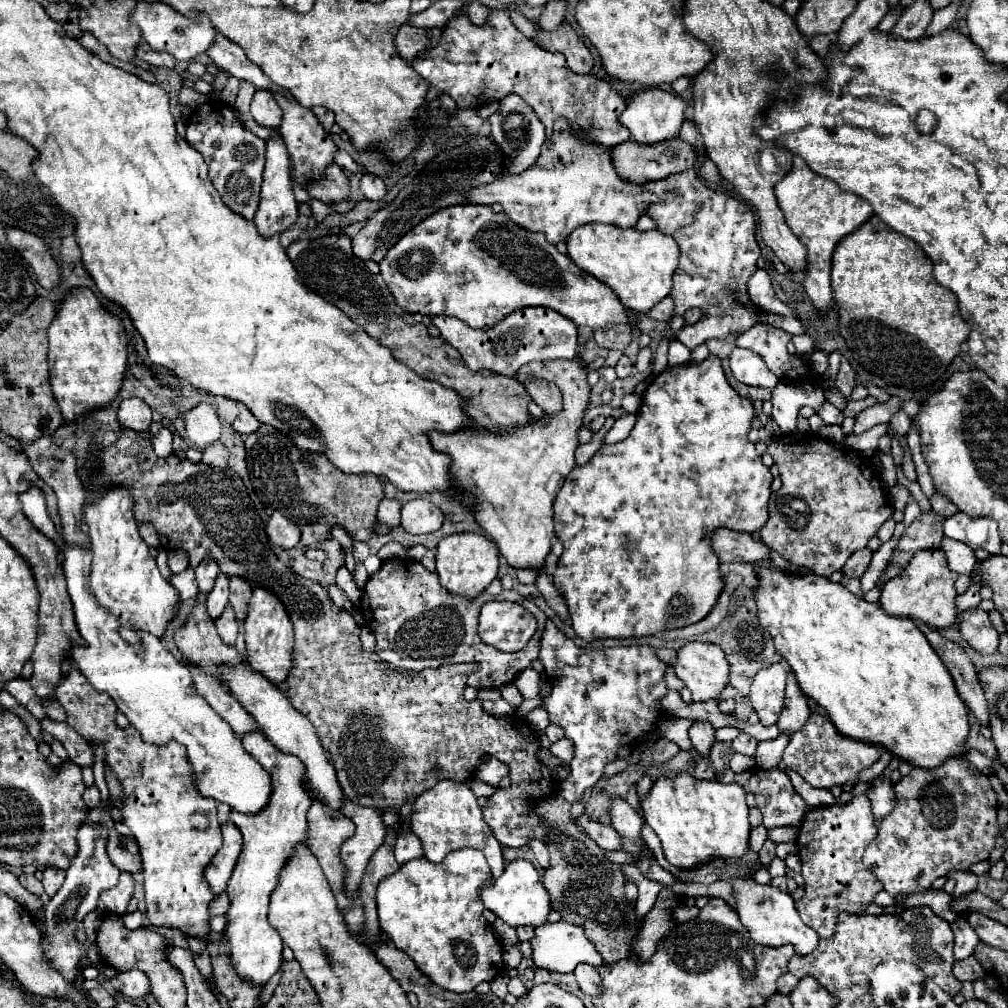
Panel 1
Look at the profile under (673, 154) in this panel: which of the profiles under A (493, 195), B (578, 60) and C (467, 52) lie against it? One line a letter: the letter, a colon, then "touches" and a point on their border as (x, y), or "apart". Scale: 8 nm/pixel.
A: touches (618, 174)
B: apart
C: touches (619, 144)

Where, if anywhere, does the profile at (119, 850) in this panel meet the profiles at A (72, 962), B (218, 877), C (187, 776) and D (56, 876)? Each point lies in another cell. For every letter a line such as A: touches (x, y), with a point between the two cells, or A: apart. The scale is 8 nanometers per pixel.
A: touches (107, 853)
B: apart
C: touches (140, 864)
D: apart

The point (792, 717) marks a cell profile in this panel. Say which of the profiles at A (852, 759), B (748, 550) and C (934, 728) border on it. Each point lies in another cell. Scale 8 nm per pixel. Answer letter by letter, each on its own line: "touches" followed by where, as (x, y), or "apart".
A: touches (802, 726)
B: apart
C: touches (798, 684)

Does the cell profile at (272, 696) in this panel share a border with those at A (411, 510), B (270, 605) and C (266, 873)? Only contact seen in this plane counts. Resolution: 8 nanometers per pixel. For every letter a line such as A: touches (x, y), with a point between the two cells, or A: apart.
A: apart
B: touches (261, 674)
C: touches (291, 754)

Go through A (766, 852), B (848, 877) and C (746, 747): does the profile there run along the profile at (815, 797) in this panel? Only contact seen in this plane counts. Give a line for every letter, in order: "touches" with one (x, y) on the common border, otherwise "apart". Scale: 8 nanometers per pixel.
A: apart
B: touches (822, 806)
C: apart

